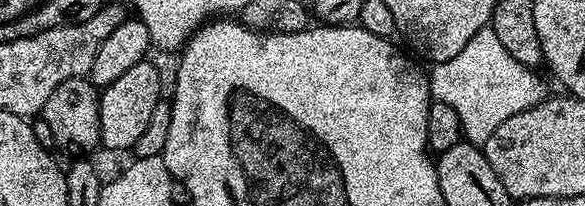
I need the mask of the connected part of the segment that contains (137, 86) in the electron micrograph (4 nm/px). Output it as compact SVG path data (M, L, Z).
M149 59L140 61L132 70L126 71L121 78L116 78L107 88L101 89L98 101L100 102L100 144L104 149L111 148L114 152L122 152L133 149L134 143L144 134L144 129L148 126L148 121L152 119L152 110L156 110L159 100L163 99L162 76L158 73L158 68L150 64Z

